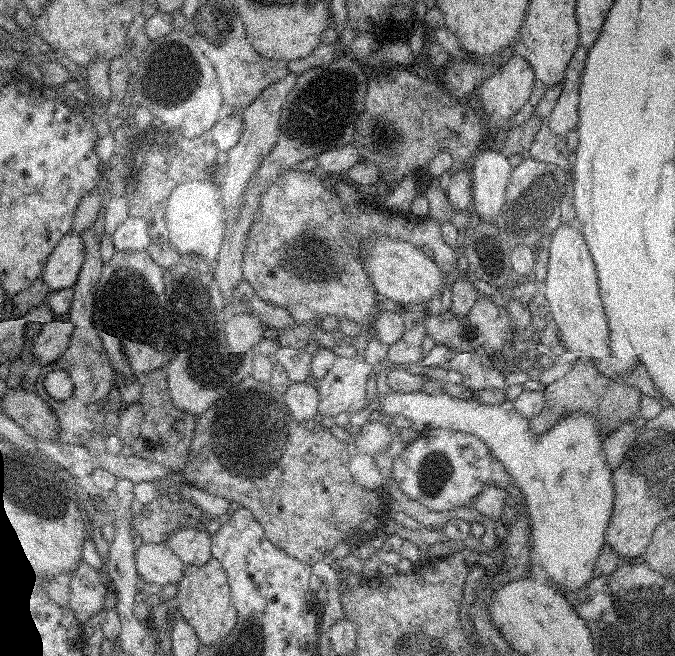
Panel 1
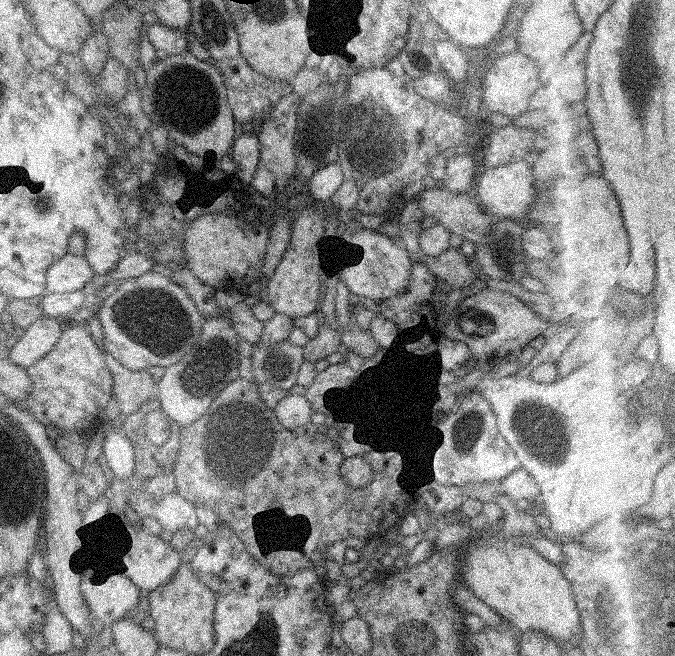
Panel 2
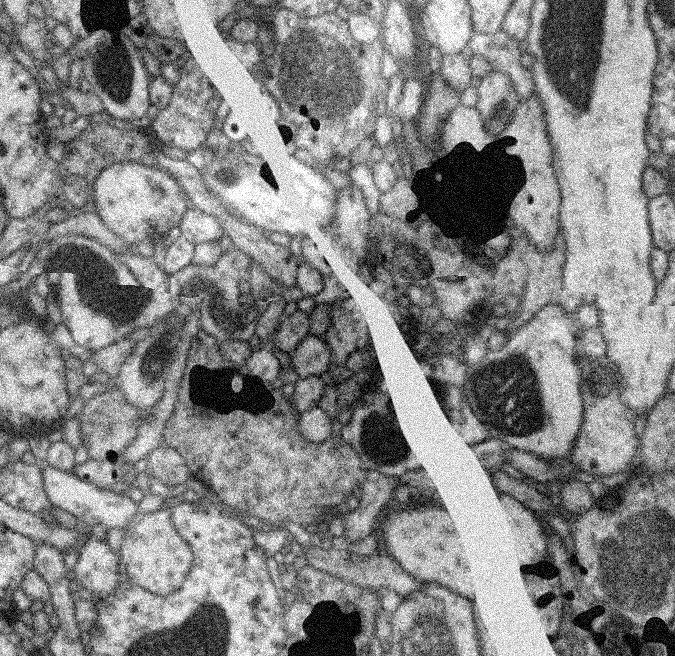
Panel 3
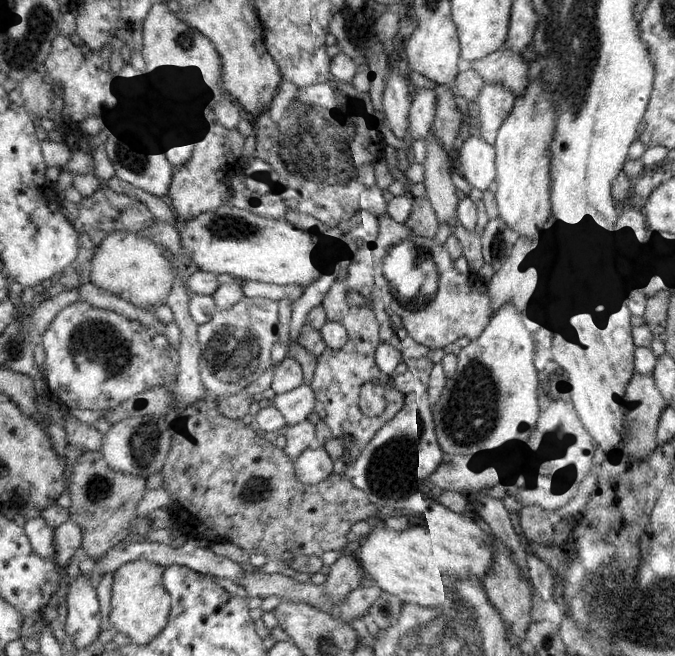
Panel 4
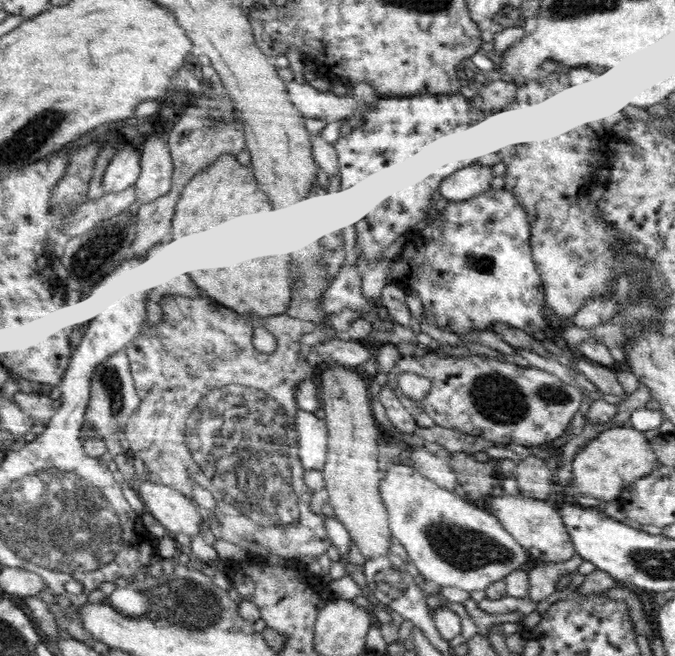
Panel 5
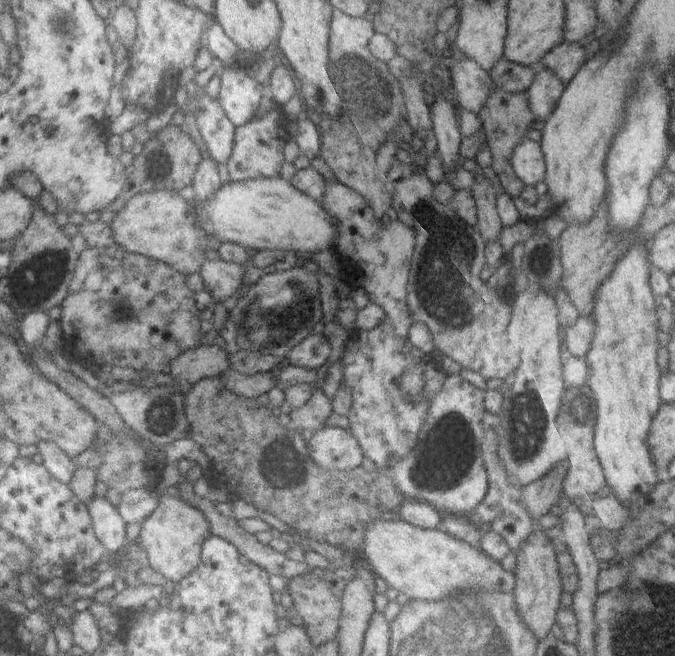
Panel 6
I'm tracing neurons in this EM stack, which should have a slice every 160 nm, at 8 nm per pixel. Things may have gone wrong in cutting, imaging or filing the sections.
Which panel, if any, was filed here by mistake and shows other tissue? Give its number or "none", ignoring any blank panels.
5

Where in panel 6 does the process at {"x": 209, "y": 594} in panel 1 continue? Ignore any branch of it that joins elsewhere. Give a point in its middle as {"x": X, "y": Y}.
{"x": 174, "y": 534}

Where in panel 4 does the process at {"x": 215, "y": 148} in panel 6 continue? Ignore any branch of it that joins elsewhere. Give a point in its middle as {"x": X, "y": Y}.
{"x": 138, "y": 159}

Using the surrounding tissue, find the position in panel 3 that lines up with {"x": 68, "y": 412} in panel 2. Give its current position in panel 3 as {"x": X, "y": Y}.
{"x": 19, "y": 403}

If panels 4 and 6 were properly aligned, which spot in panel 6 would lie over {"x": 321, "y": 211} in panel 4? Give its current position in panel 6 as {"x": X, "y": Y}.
{"x": 366, "y": 187}

